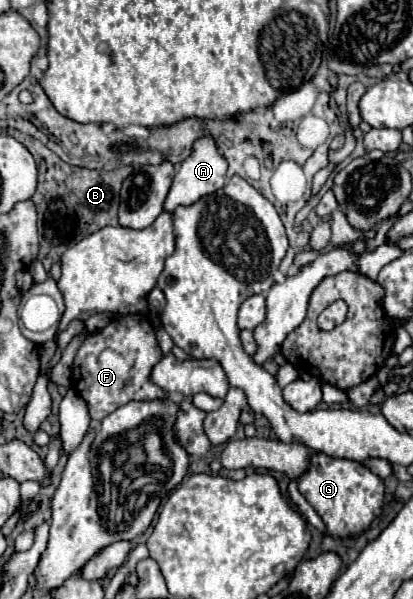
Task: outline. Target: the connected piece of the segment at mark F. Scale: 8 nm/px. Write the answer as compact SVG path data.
M127 314L113 318L103 330L89 334L89 340L81 344L73 362L71 384L89 404L89 414L95 422L105 418L119 406L131 400L155 400L165 398L167 392L159 390L151 380L149 372L161 358L161 350L155 340L155 330L147 316Z

